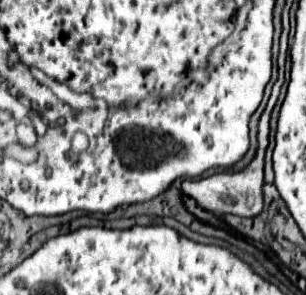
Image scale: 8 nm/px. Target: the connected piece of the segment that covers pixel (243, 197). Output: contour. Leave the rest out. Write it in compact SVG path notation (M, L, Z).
M284 67L278 69L278 81L274 83L272 87L272 93L270 95L270 101L264 109L264 113L260 115L260 123L258 123L258 151L256 151L256 157L242 169L242 171L236 171L236 173L216 173L216 175L210 175L206 179L184 179L182 181L182 191L184 195L192 197L202 209L210 211L210 213L220 213L220 215L226 215L226 213L232 213L232 215L238 215L238 217L254 217L262 211L262 205L264 205L264 197L262 197L262 185L264 185L264 151L268 147L268 119L270 119L270 111L274 107L274 101L280 93L280 87L284 83Z

